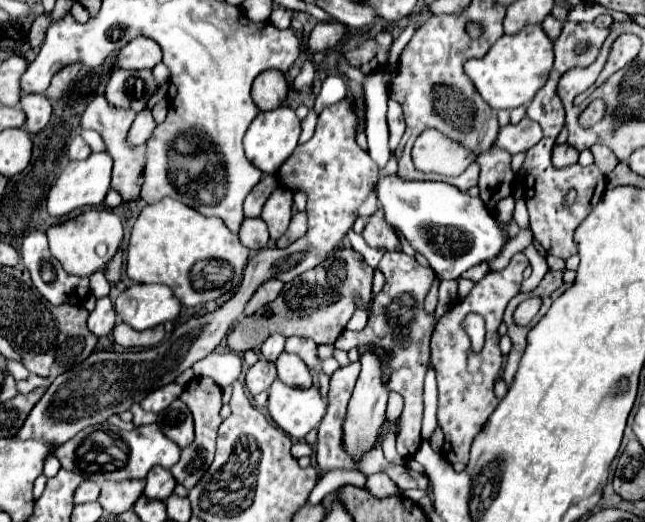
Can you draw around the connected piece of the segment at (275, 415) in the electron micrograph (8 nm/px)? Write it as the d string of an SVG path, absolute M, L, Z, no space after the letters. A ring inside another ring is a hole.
M274 381L270 387L268 411L274 423L294 439L304 439L326 413L326 403L316 387L292 389L282 381Z

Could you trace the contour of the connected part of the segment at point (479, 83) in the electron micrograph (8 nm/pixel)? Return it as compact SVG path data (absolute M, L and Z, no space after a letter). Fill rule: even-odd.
M532 25L524 27L516 35L502 35L484 57L466 61L464 71L492 109L516 109L530 103L536 91L546 83L552 61L552 41L544 33L542 25Z

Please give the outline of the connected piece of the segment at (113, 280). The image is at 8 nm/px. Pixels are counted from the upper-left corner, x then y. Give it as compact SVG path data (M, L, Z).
M118 249L118 253L112 257L112 261L104 269L104 275L110 285L120 283L120 271L122 271L122 249Z

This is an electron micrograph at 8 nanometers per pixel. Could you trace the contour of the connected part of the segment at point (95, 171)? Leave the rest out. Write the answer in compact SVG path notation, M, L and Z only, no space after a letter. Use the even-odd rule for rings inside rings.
M106 151L90 153L88 159L68 163L48 193L48 213L60 217L78 209L80 205L100 205L110 189L110 175L112 175L112 157Z

